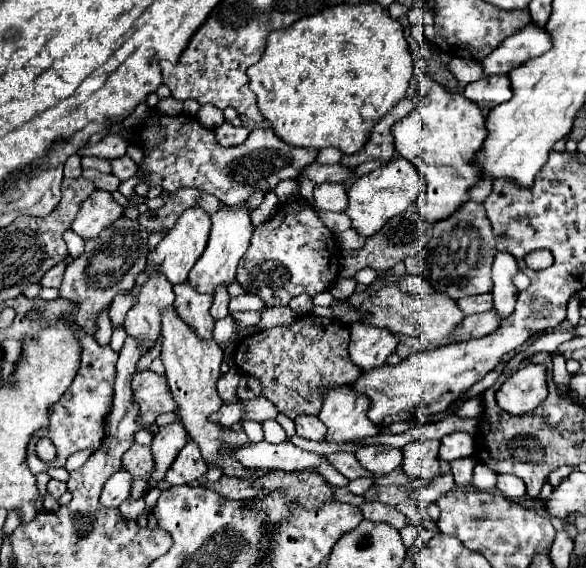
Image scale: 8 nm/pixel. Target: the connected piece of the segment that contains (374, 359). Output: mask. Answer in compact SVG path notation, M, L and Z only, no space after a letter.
M351 324L351 344L349 354L351 360L363 370L373 370L385 364L387 356L395 352L399 344L399 336L395 336L387 328L367 326L367 324Z

